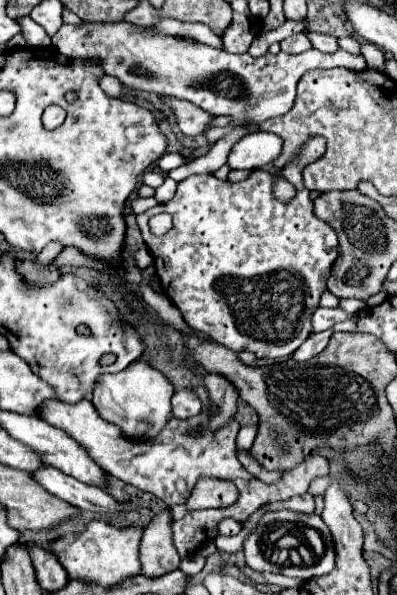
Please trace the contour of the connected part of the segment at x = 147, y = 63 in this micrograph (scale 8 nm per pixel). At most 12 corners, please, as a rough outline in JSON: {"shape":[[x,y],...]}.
{"shape":[[127,21],[63,25],[53,47],[131,89],[231,123],[293,107],[319,67],[363,55],[233,55]]}

